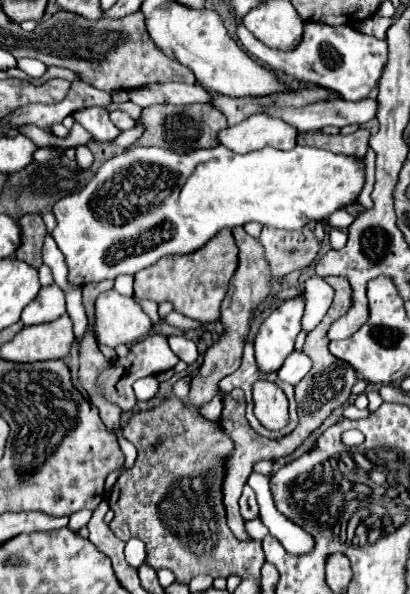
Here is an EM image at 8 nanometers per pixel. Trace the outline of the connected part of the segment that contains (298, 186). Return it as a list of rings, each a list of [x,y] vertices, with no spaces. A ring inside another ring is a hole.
[[[221,145],[185,155],[159,147],[137,147],[109,159],[79,193],[63,197],[53,207],[57,227],[51,237],[65,255],[71,281],[85,285],[93,281],[115,279],[123,273],[133,275],[145,267],[151,267],[163,255],[193,253],[225,227],[233,229],[237,225],[257,221],[277,229],[303,229],[307,223],[321,221],[327,215],[355,203],[363,191],[363,185],[365,159],[337,155],[309,145],[297,145],[289,151],[265,147],[247,155],[233,153]],[[99,191],[103,195],[111,191],[111,197],[119,197],[119,205],[109,207],[113,213],[107,213],[107,205],[99,205]]]

